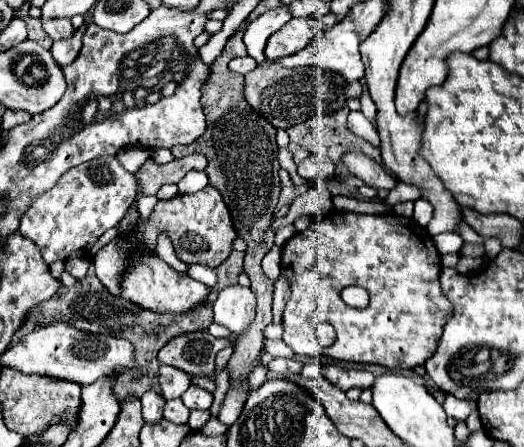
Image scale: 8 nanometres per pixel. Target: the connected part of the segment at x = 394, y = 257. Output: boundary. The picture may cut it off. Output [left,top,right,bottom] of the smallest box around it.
[282,212,452,368]

